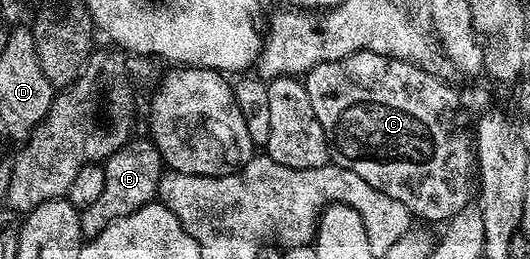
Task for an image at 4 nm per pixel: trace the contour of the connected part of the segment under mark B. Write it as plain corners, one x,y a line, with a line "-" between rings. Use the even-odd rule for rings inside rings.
130,139
128,144
124,144
119,151
111,154
109,159
104,161
103,191
99,193
96,202
91,202
80,209
82,237
97,236
103,230
107,230
111,222
119,222
119,218
127,218
127,214
135,214
135,210
158,199
157,187
163,175
163,161
152,139
144,139

